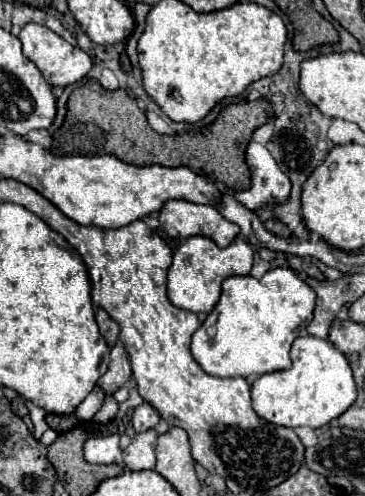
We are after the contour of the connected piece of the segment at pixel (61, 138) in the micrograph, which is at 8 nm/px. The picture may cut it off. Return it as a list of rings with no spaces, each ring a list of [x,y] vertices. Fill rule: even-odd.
[[[89,79],[73,89],[67,103],[67,119],[63,127],[53,135],[53,149],[63,155],[115,155],[131,165],[165,165],[165,167],[189,167],[197,175],[227,185],[233,193],[251,187],[251,171],[245,163],[245,151],[251,135],[257,127],[275,119],[271,103],[267,99],[231,103],[209,125],[203,135],[159,135],[147,123],[145,111],[123,89],[107,91],[95,79]]]

